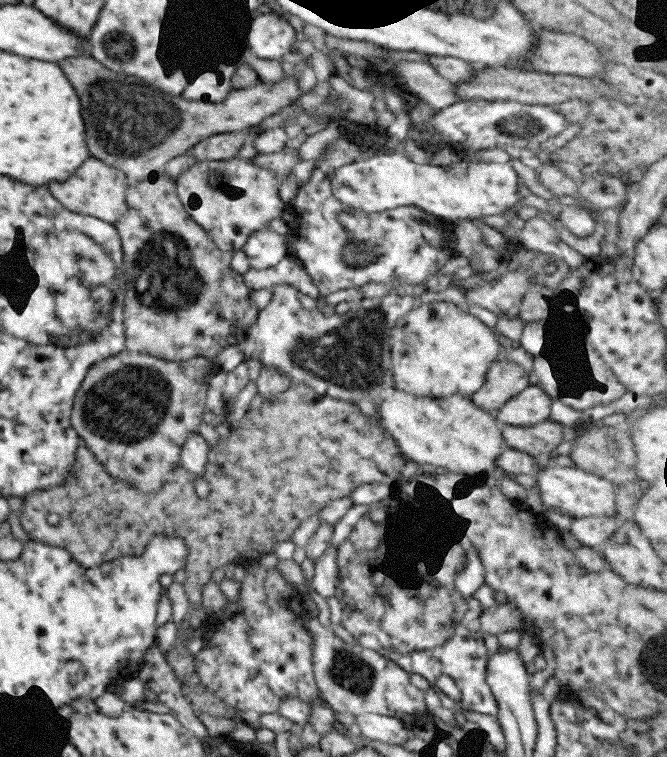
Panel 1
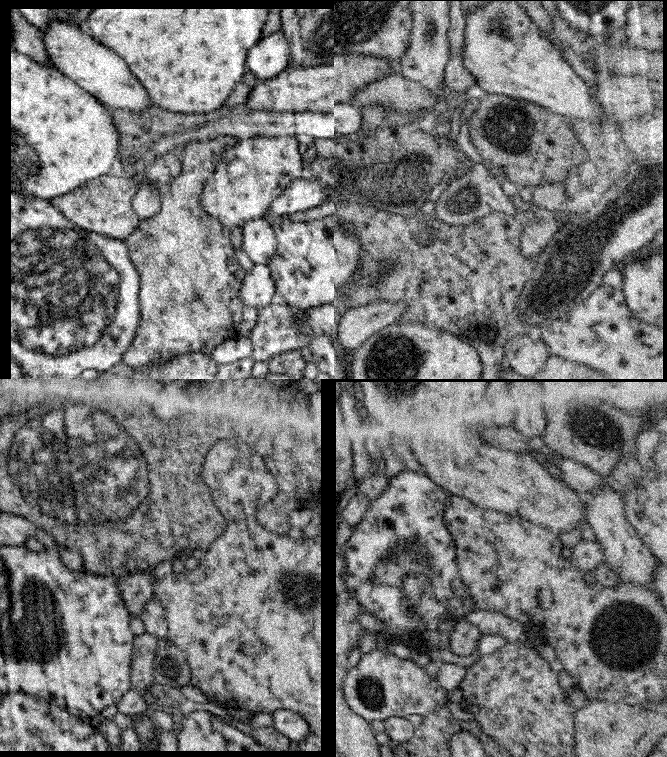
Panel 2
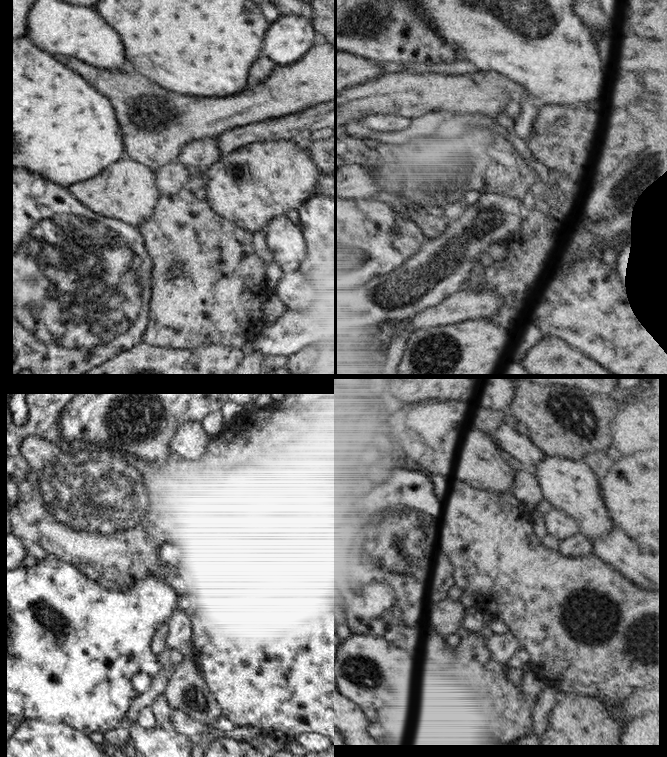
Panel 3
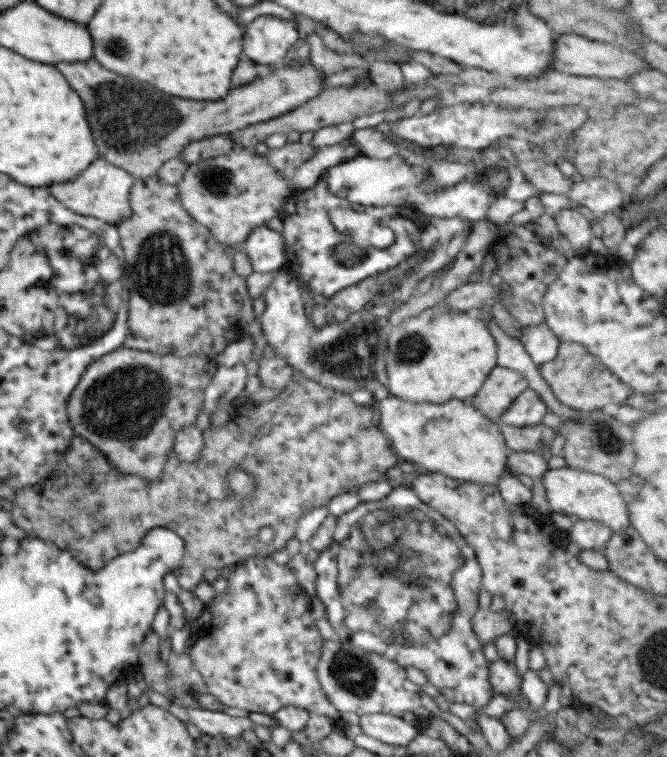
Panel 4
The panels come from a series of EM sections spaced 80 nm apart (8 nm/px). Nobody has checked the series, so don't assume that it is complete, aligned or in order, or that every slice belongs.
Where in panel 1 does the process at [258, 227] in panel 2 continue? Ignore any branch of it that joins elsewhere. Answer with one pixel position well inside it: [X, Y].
[265, 249]

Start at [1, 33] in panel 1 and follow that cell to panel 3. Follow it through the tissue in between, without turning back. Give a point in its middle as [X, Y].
[58, 28]

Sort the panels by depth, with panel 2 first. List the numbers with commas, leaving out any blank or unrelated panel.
2, 3, 4, 1

